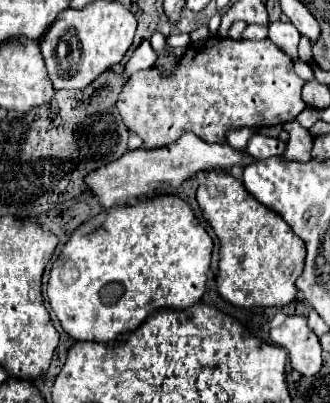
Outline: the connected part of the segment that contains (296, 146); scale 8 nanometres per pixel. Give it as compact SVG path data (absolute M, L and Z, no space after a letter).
M296 120L284 123L283 129L289 133L289 142L282 156L288 161L295 160L302 163L310 161L314 138L309 130L304 129Z

